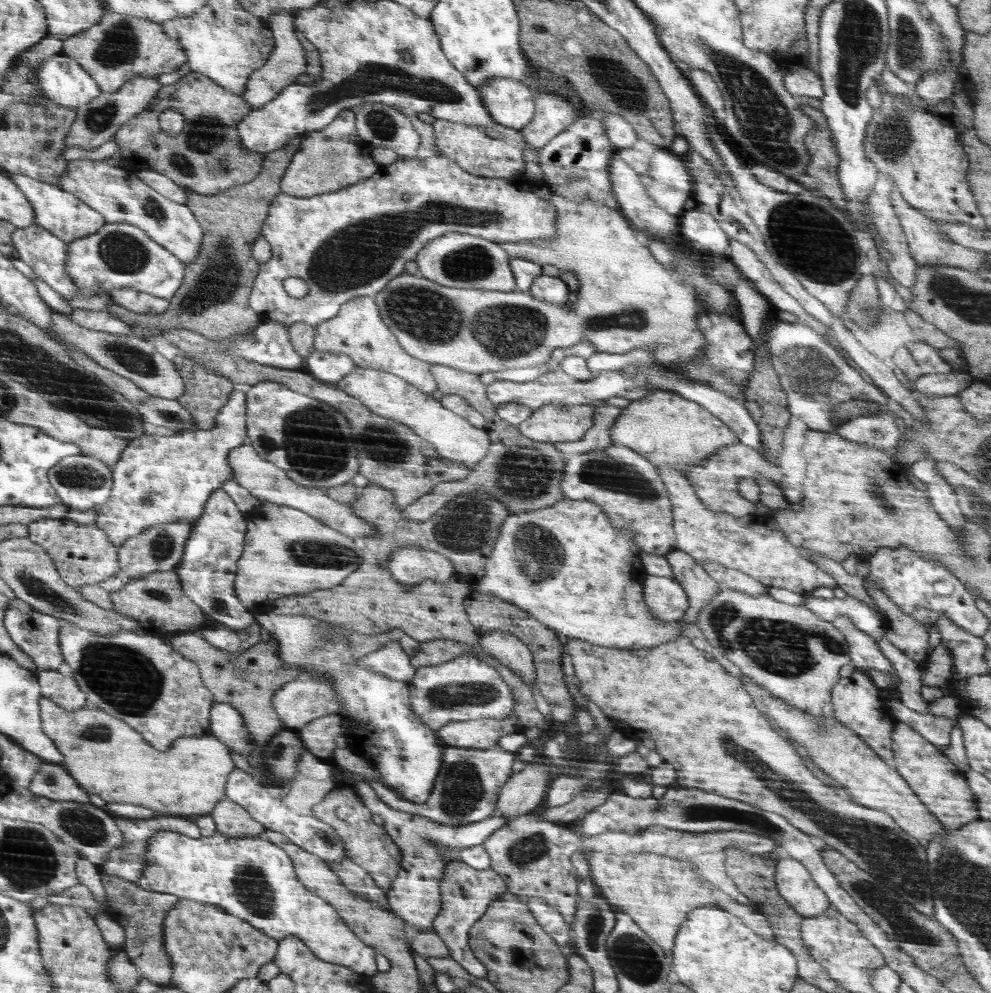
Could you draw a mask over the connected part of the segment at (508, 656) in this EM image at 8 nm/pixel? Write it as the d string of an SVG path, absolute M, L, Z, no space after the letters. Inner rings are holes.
M499 630L483 632L479 645L501 665L514 672L514 676L520 677L525 685L530 687L536 684L537 670L532 651L517 635Z

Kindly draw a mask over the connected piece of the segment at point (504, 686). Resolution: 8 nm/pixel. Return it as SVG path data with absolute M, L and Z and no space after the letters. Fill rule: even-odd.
M470 655L462 656L455 658L453 661L442 663L440 666L424 666L418 668L416 674L414 674L413 679L410 683L410 693L409 699L413 705L414 714L423 722L426 723L426 726L429 726L432 731L437 731L441 729L442 726L448 724L449 722L456 721L477 721L478 719L484 718L496 718L501 720L506 720L511 716L513 712L513 706L516 704L516 699L513 697L512 688L509 686L509 683L505 681L503 676L496 670L496 668L489 666L489 663L482 662L481 659L476 657L471 657Z

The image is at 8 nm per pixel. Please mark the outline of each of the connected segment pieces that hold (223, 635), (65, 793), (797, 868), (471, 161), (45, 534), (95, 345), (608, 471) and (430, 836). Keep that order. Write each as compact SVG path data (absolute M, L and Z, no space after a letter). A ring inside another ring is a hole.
M254 623L250 628L244 630L236 630L226 626L225 628L206 627L200 632L214 646L235 655L241 655L245 653L245 650L252 648L261 641L260 628L258 623Z
M46 762L33 780L31 789L39 796L58 801L91 802L91 794L76 780L66 766Z
M783 855L777 862L776 872L780 897L802 917L818 917L830 908L828 897L801 862Z
M435 119L431 125L440 155L454 160L466 172L484 178L523 177L526 166L520 146L492 138L484 131L480 131L478 126L468 126L444 119Z
M49 518L29 526L30 539L45 546L66 582L82 591L80 586L100 584L121 570L120 547L98 524L86 525L68 518Z
M58 310L53 311L54 326L48 332L52 338L79 346L90 358L114 372L132 379L143 390L150 392L154 397L169 400L179 400L185 396L187 386L181 370L174 360L168 360L158 348L145 339L136 338L127 334L112 334L100 330L92 330L74 322L70 315L65 315Z
M612 444L606 449L568 458L562 491L566 499L597 503L613 520L614 527L631 532L641 552L666 555L676 548L675 516L669 491L657 468L633 448Z
M345 776L347 783L356 795L372 812L378 814L384 820L383 826L392 836L392 839L401 849L401 871L398 878L393 882L393 887L388 893L388 904L390 910L400 914L405 922L413 926L420 932L431 931L433 920L441 913L441 881L445 877L446 858L441 852L445 848L466 848L470 846L482 845L490 834L508 825L510 820L505 816L494 814L484 821L470 823L464 826L448 826L445 823L434 822L433 819L422 817L421 815L410 814L395 810L386 805L374 792L366 781Z

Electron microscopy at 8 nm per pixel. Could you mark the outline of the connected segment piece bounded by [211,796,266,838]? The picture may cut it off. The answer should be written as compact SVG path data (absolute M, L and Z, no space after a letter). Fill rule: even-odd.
M226 797L211 814L220 832L232 838L256 836L265 831L265 826L254 820L246 809L230 797Z

